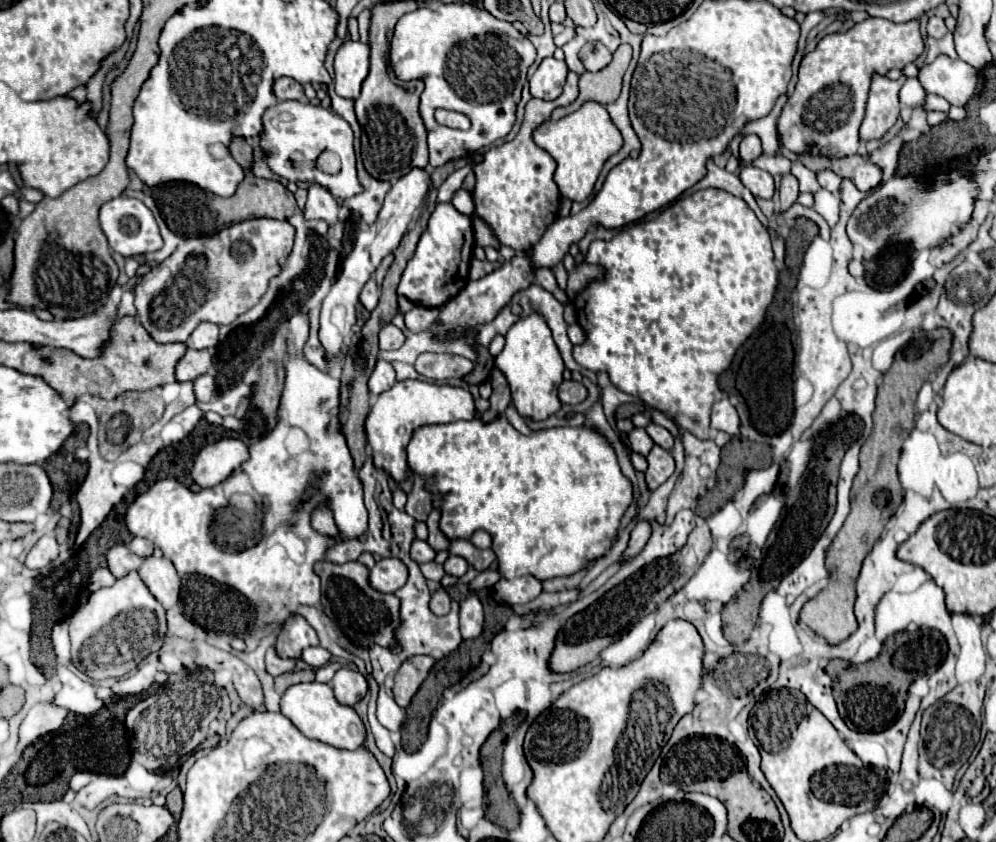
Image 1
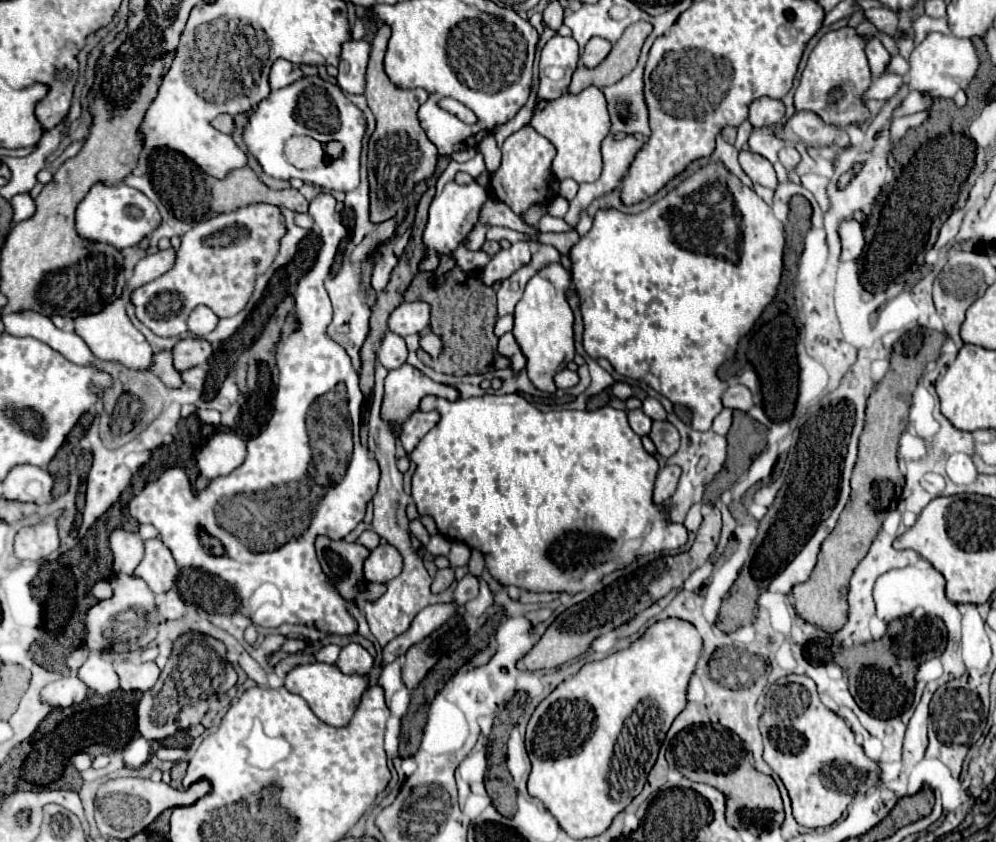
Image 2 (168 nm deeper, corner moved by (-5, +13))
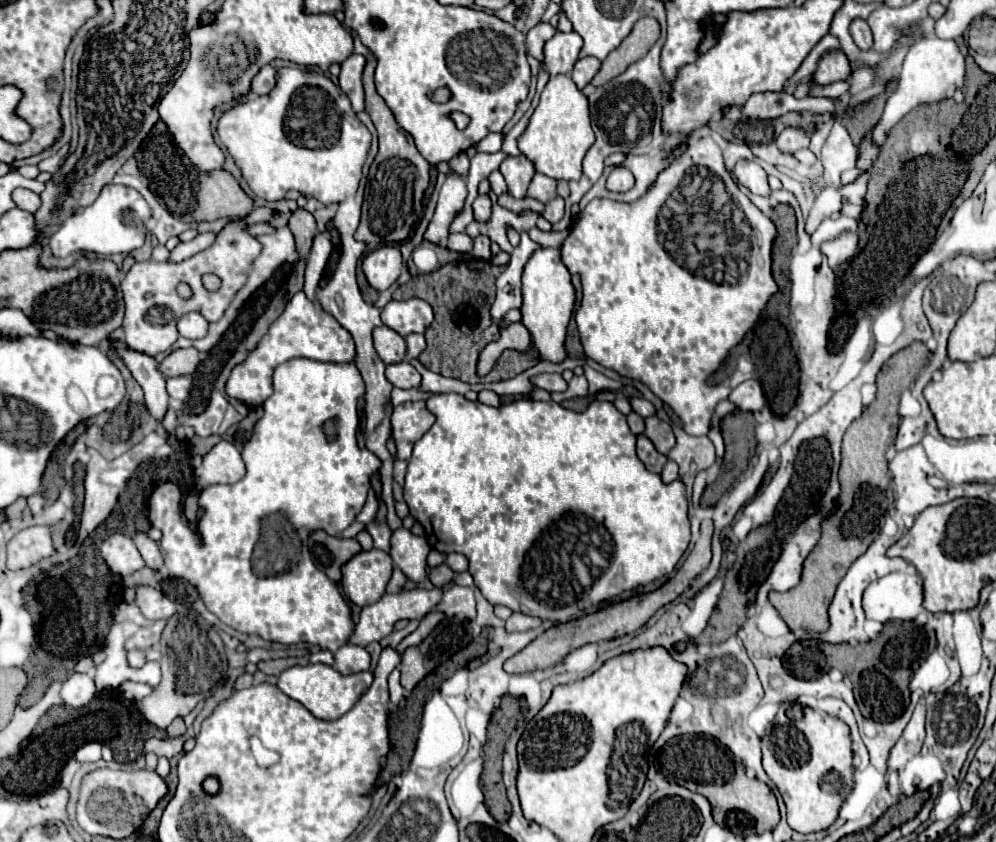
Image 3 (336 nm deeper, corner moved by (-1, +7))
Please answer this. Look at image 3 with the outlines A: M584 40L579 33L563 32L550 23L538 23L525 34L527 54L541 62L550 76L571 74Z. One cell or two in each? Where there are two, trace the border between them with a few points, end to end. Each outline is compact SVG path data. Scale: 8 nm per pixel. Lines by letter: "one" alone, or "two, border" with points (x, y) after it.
A: two, border (556, 29), (543, 46), (544, 57), (542, 62)

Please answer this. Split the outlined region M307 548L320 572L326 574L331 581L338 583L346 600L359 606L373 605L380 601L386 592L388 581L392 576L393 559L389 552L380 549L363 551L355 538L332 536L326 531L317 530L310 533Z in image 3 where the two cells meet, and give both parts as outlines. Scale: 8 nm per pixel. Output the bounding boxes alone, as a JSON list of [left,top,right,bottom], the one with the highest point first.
[[307,530,362,583],[338,550,393,608]]

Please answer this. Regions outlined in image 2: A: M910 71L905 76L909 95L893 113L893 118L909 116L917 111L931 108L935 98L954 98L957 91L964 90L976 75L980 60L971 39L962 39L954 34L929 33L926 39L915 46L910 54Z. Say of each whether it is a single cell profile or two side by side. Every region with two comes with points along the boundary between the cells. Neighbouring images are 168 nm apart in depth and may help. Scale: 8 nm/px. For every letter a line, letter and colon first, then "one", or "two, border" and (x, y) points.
A: two, border (909, 90), (927, 91), (935, 97)

